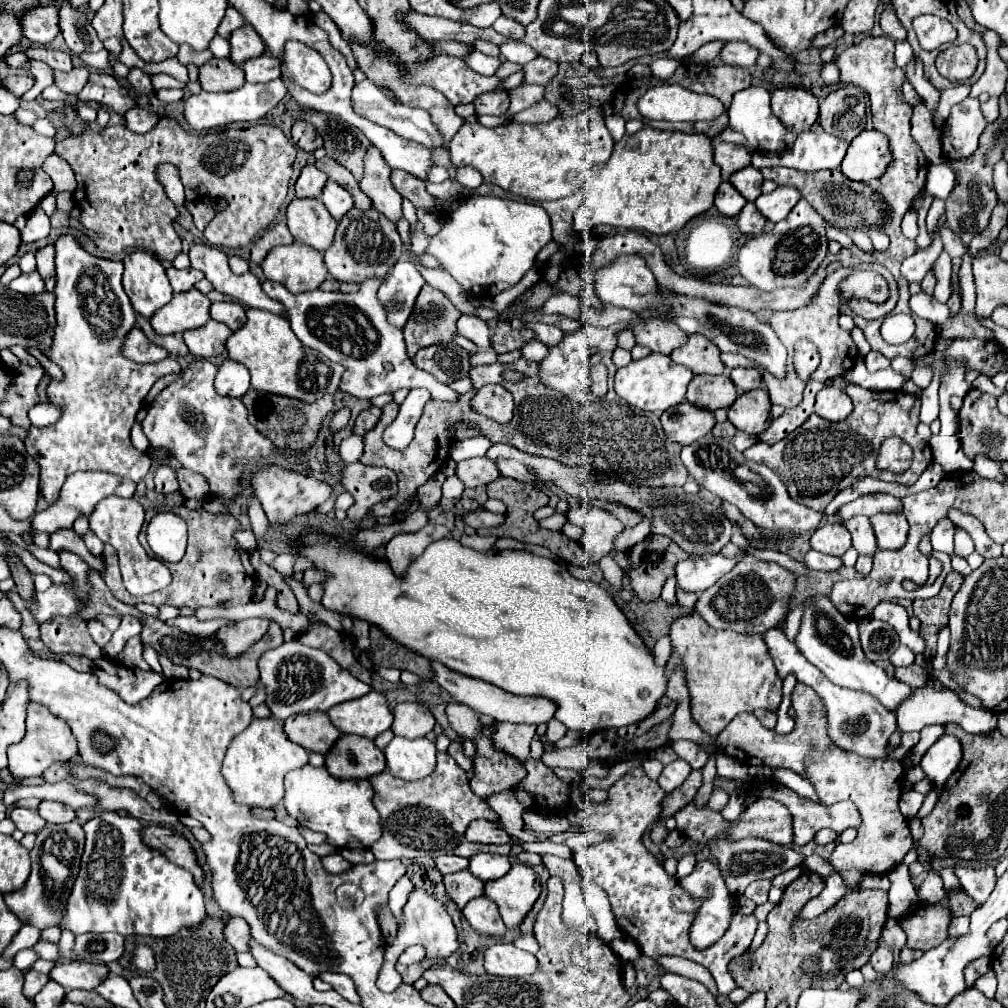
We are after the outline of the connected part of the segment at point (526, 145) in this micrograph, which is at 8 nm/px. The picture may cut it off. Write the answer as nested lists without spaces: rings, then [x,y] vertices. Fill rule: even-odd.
[[[588,107],[584,113],[574,117],[556,117],[554,121],[540,125],[512,121],[488,129],[480,123],[464,123],[448,147],[456,167],[472,165],[484,175],[486,183],[494,183],[532,201],[572,195],[584,185],[586,173],[596,163],[608,161],[612,149],[614,141],[604,125],[602,109],[594,107]]]

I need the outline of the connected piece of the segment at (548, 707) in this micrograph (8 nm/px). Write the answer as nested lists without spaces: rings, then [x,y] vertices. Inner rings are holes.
[[[430,659],[430,669],[432,669],[432,677],[434,681],[446,689],[452,695],[452,701],[468,705],[470,709],[474,709],[476,713],[484,715],[484,717],[492,717],[496,721],[510,721],[510,723],[548,723],[554,717],[556,705],[550,699],[544,697],[518,697],[518,695],[510,695],[504,689],[484,683],[482,679],[474,679],[474,677],[466,677],[462,673],[456,673],[444,665],[440,665],[438,661]]]

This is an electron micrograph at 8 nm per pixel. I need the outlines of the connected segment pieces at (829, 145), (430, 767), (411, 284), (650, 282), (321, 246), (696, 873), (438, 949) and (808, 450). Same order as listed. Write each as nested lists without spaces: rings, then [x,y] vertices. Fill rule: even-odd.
[[[804,131],[798,135],[794,147],[790,151],[782,153],[754,153],[752,155],[752,167],[792,167],[802,173],[814,173],[824,169],[838,169],[844,155],[846,155],[848,143],[840,141],[838,137],[832,137],[824,131]]]
[[[394,737],[386,749],[386,769],[400,779],[418,781],[428,777],[436,767],[436,747],[430,739]]]
[[[396,263],[392,267],[390,275],[378,289],[378,299],[384,303],[392,325],[404,327],[424,283],[424,277],[412,267],[412,263]]]
[[[624,255],[616,261],[600,267],[594,277],[594,291],[596,297],[602,303],[610,303],[614,307],[624,307],[630,311],[642,311],[642,309],[660,309],[662,307],[662,295],[658,293],[656,279],[652,271],[646,267],[646,261],[640,255]]]
[[[292,199],[286,207],[286,223],[298,243],[324,253],[332,241],[338,221],[324,209],[320,199]]]
[[[698,861],[694,871],[680,879],[680,887],[684,891],[688,891],[692,897],[702,899],[702,907],[700,907],[698,917],[696,917],[694,927],[692,927],[692,943],[698,949],[704,949],[704,947],[712,945],[714,941],[718,941],[722,937],[722,933],[728,929],[732,909],[734,909],[734,897],[728,893],[726,885],[724,885],[724,879],[720,875],[720,869],[714,861]]]
[[[414,887],[412,893],[408,895],[406,905],[402,907],[402,923],[398,927],[398,935],[386,945],[386,967],[382,967],[377,978],[377,987],[386,993],[396,991],[402,985],[402,977],[396,971],[395,965],[401,953],[411,945],[424,945],[428,951],[428,957],[450,957],[458,949],[458,937],[456,937],[456,927],[452,923],[452,917],[444,909],[444,905],[428,895],[424,889]]]
[[[850,385],[850,399],[854,403],[854,411],[838,423],[824,421],[816,413],[812,413],[794,433],[786,439],[770,445],[770,443],[754,443],[744,451],[746,459],[762,463],[776,473],[788,487],[788,493],[800,505],[806,505],[816,511],[824,511],[826,505],[834,499],[834,495],[858,479],[874,477],[880,481],[890,483],[904,483],[914,485],[924,469],[932,463],[930,445],[922,441],[916,433],[918,427],[918,413],[920,413],[920,399],[908,395],[904,391],[870,391],[856,385]],[[914,407],[914,413],[912,413]],[[888,437],[900,437],[908,445],[912,445],[913,459],[911,467],[903,474],[888,473],[876,469],[876,455],[880,443]]]

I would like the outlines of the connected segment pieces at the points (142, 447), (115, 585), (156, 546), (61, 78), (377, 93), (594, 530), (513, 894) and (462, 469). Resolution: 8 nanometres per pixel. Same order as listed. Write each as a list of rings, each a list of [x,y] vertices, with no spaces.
[[[136,421],[134,423],[134,427],[132,427],[132,433],[130,433],[130,439],[132,439],[132,445],[138,449],[138,451],[142,451],[142,453],[146,453],[146,449],[148,449],[148,439],[144,437],[144,431],[142,431],[142,425]]]
[[[110,545],[104,547],[104,561],[106,561],[104,581],[106,581],[108,589],[112,591],[112,595],[114,595],[116,599],[120,599],[122,603],[128,603],[128,605],[138,605],[138,603],[142,603],[142,599],[132,597],[132,595],[124,589],[124,585],[122,585],[122,577],[120,577],[118,557],[116,557],[116,551],[114,551]]]
[[[158,513],[148,523],[148,543],[164,562],[178,562],[186,550],[186,521],[176,513]]]
[[[76,67],[70,73],[56,71],[56,85],[66,93],[76,93],[76,91],[82,91],[82,87],[88,81],[88,75],[90,75],[88,67]]]
[[[364,79],[362,83],[354,83],[354,89],[352,89],[352,109],[356,109],[356,113],[360,113],[360,117],[364,117],[364,119],[368,119],[368,121],[372,121],[376,125],[388,127],[388,129],[392,129],[396,135],[400,135],[404,139],[416,141],[416,143],[432,147],[432,149],[444,147],[444,137],[438,131],[438,127],[432,123],[428,111],[394,103],[376,85],[372,85],[372,81],[368,81],[368,79]]]
[[[582,503],[576,509],[570,509],[566,517],[572,525],[584,531],[578,543],[590,555],[590,563],[598,563],[604,555],[614,553],[614,539],[624,529],[618,517],[604,509],[592,507],[590,503]]]
[[[514,863],[502,879],[494,879],[484,885],[484,895],[498,905],[508,929],[514,929],[522,923],[540,895],[540,877],[530,865],[524,863]]]
[[[476,457],[460,461],[456,475],[464,481],[466,487],[480,487],[496,481],[500,477],[500,471],[496,469],[496,463],[488,457]]]

